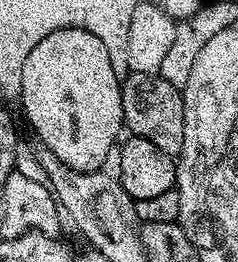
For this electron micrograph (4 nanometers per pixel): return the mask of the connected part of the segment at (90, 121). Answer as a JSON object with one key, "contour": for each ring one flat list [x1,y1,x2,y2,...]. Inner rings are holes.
{"contour":[[59,29,46,35,46,39,42,39,42,43,38,43,38,47,30,51,30,55,26,55,26,64,22,66,22,87,18,105,24,108,24,117,28,120,29,127,36,132,37,139,44,144,43,148,47,152,74,171,95,173,107,166,104,164,107,163,108,156,111,153,113,156,121,140,120,129,122,133,125,128,121,84,122,80,114,75,110,51,106,51,98,35,90,35,90,31,85,29]]}

